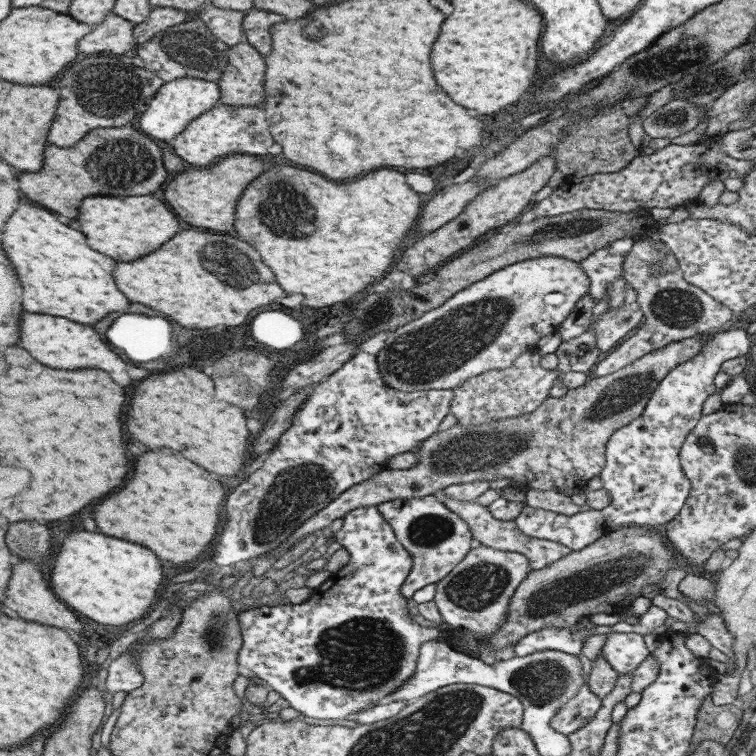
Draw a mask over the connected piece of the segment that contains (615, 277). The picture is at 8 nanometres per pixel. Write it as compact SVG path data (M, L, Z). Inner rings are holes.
M620 238L610 246L602 248L579 261L580 267L590 279L590 292L595 304L606 294L610 297L609 309L617 311L625 299L627 286L630 285L624 279L624 259L635 244L632 238ZM608 285L612 285L612 291L608 293Z

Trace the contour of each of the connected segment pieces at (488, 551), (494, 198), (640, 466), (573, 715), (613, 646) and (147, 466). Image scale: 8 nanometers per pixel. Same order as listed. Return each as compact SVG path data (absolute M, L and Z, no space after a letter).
M476 543L464 560L437 582L433 600L443 621L455 628L490 638L502 628L507 619L509 600L530 571L527 556Z
M546 155L539 158L532 166L527 166L523 171L499 179L494 186L485 188L468 202L460 216L444 224L438 230L430 232L428 236L420 238L412 248L404 250L396 260L397 271L408 272L408 276L411 275L413 279L418 279L429 270L430 272L438 270L444 263L475 247L474 240L478 240L489 230L504 228L509 223L515 222L532 205L534 195L547 185L557 169L556 157Z
M745 326L712 333L710 342L703 346L699 353L696 353L686 362L677 364L656 385L643 413L638 418L632 419L630 424L612 433L605 448L606 464L599 476L604 484L606 494L611 496L610 504L602 509L577 512L572 516L559 515L555 512L524 505L514 520L520 532L537 539L554 541L567 546L572 551L578 551L592 544L602 535L622 527L639 525L645 528L662 528L664 524L674 520L674 517L682 510L691 489L690 480L684 474L679 459L681 446L690 431L699 425L699 420L703 417L702 404L706 402L708 396L716 393L717 387L714 385L714 376L721 371L722 363L726 359L747 354L750 347L748 335Z
M586 683L578 689L574 700L564 704L560 708L560 712L552 718L552 728L562 735L569 736L572 732L584 728L596 716L596 712L600 708L601 700L590 692L590 688Z
M610 631L605 640L601 653L619 675L631 674L650 654L643 636L635 632Z
M172 448L148 450L132 462L132 474L124 486L92 506L100 532L142 544L158 554L159 559L174 564L196 562L212 548L218 521L223 518L226 492L222 484L210 478L210 472L196 466Z

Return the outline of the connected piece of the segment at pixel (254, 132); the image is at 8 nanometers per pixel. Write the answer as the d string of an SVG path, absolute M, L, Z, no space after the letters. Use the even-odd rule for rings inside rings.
M214 105L209 111L191 120L170 143L173 151L194 167L210 167L230 155L266 154L274 144L265 112L255 106Z

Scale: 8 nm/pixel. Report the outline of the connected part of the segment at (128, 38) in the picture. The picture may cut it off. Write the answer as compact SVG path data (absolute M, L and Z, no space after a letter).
M108 13L104 21L93 25L93 31L79 40L81 54L123 55L133 53L137 46L133 37L133 23L116 13Z

